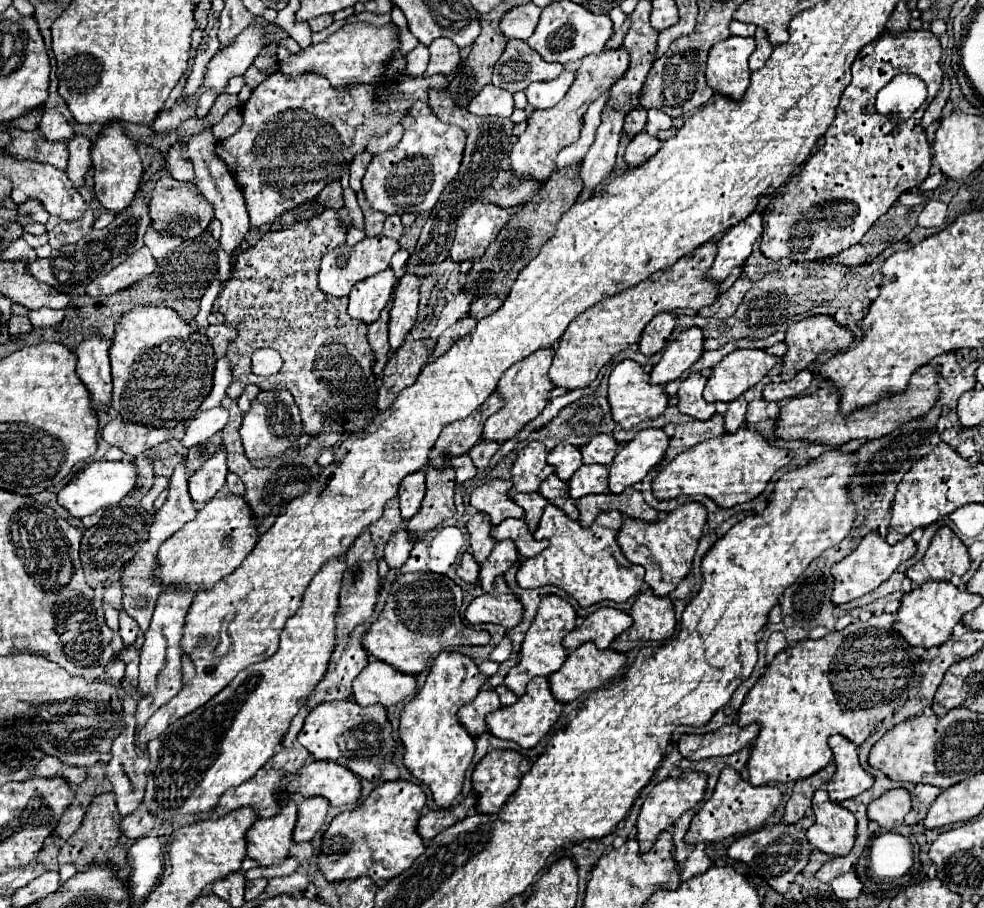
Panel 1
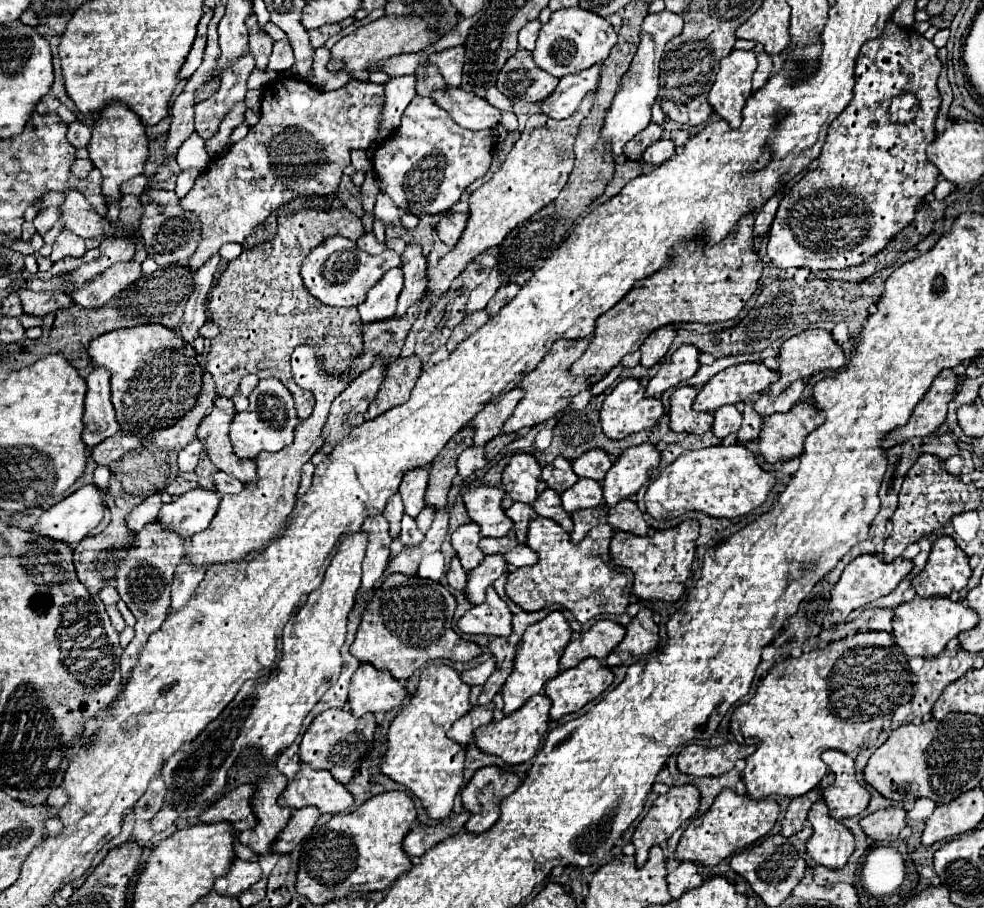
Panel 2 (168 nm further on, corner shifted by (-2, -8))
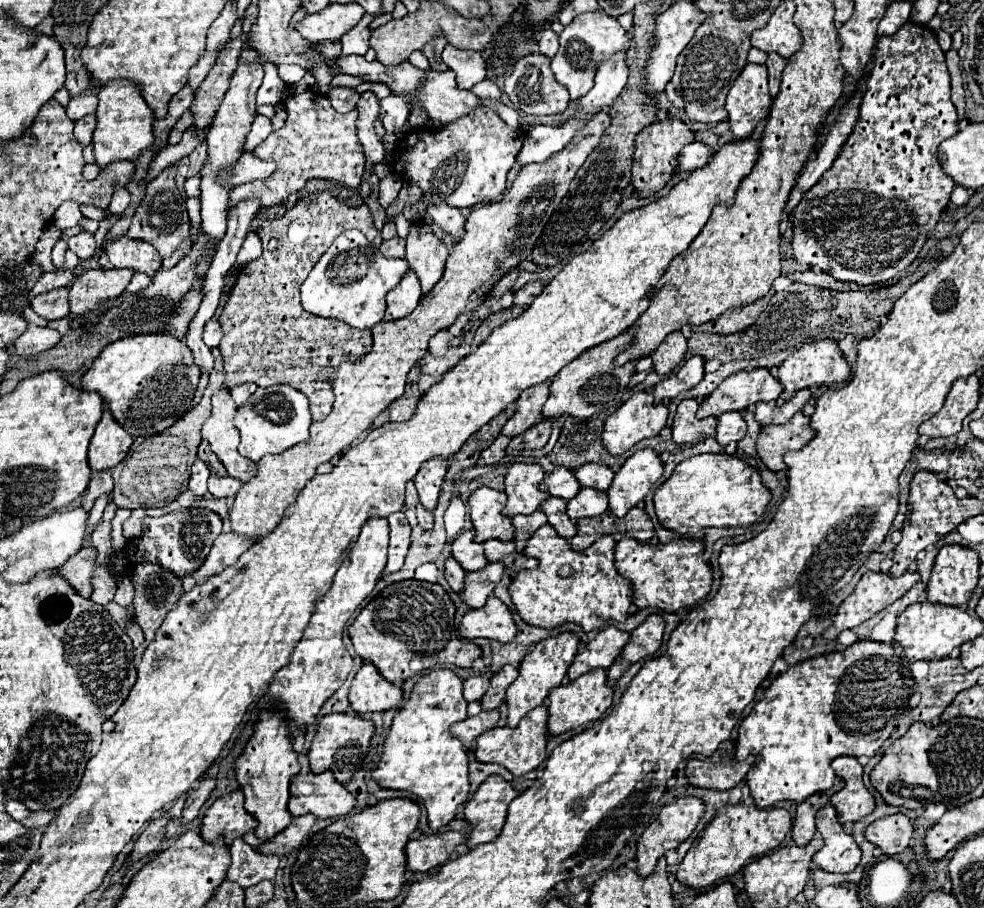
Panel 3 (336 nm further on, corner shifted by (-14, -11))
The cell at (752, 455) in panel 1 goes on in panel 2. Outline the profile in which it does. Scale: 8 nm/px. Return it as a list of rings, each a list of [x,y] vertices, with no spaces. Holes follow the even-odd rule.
[[[718,444],[718,446],[712,446],[712,448],[702,448],[702,450],[680,454],[648,486],[646,496],[644,496],[644,504],[646,504],[646,512],[656,520],[678,518],[678,516],[682,516],[684,512],[690,512],[690,510],[704,512],[706,516],[712,516],[712,518],[736,518],[736,516],[744,516],[750,510],[758,508],[766,500],[766,496],[768,496],[768,492],[774,484],[776,484],[776,474],[774,472],[764,472],[756,464],[756,458],[748,448],[744,448],[740,444],[734,444],[734,446]]]

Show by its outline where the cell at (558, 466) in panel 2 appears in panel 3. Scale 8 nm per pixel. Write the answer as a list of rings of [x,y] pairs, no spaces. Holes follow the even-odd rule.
[[[560,465],[550,475],[546,475],[540,489],[546,489],[552,497],[562,497],[562,499],[568,501],[580,491],[580,483],[574,477],[574,471]]]

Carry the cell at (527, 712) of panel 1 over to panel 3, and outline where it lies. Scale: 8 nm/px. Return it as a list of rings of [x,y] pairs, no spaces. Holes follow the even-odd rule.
[[[540,705],[532,709],[516,729],[512,727],[494,727],[482,733],[476,739],[476,759],[482,763],[498,763],[512,771],[514,775],[524,775],[536,769],[546,759],[546,743],[548,743],[548,707]]]

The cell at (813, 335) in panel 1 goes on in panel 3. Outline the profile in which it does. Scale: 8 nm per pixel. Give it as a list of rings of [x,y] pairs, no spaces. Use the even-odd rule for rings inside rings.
[[[822,339],[822,341],[812,341],[806,343],[802,349],[794,351],[778,369],[778,381],[782,383],[784,391],[778,397],[778,403],[784,403],[786,399],[792,399],[796,391],[804,387],[814,387],[814,385],[828,385],[828,383],[840,383],[850,377],[850,365],[844,359],[840,347],[832,339]]]

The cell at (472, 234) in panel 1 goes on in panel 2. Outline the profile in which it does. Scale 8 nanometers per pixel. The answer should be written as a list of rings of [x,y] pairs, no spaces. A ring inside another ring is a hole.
[[[448,210],[444,214],[438,214],[436,218],[436,236],[452,248],[454,242],[460,240],[464,228],[466,228],[466,220],[468,220],[468,214],[460,214],[460,212],[454,212],[454,210]]]

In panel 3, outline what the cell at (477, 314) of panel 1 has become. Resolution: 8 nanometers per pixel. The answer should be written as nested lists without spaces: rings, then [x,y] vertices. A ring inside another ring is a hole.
[[[534,281],[534,283],[526,283],[524,287],[520,287],[518,291],[514,291],[514,305],[530,305],[534,301],[534,297],[538,297],[544,289],[542,281]]]

